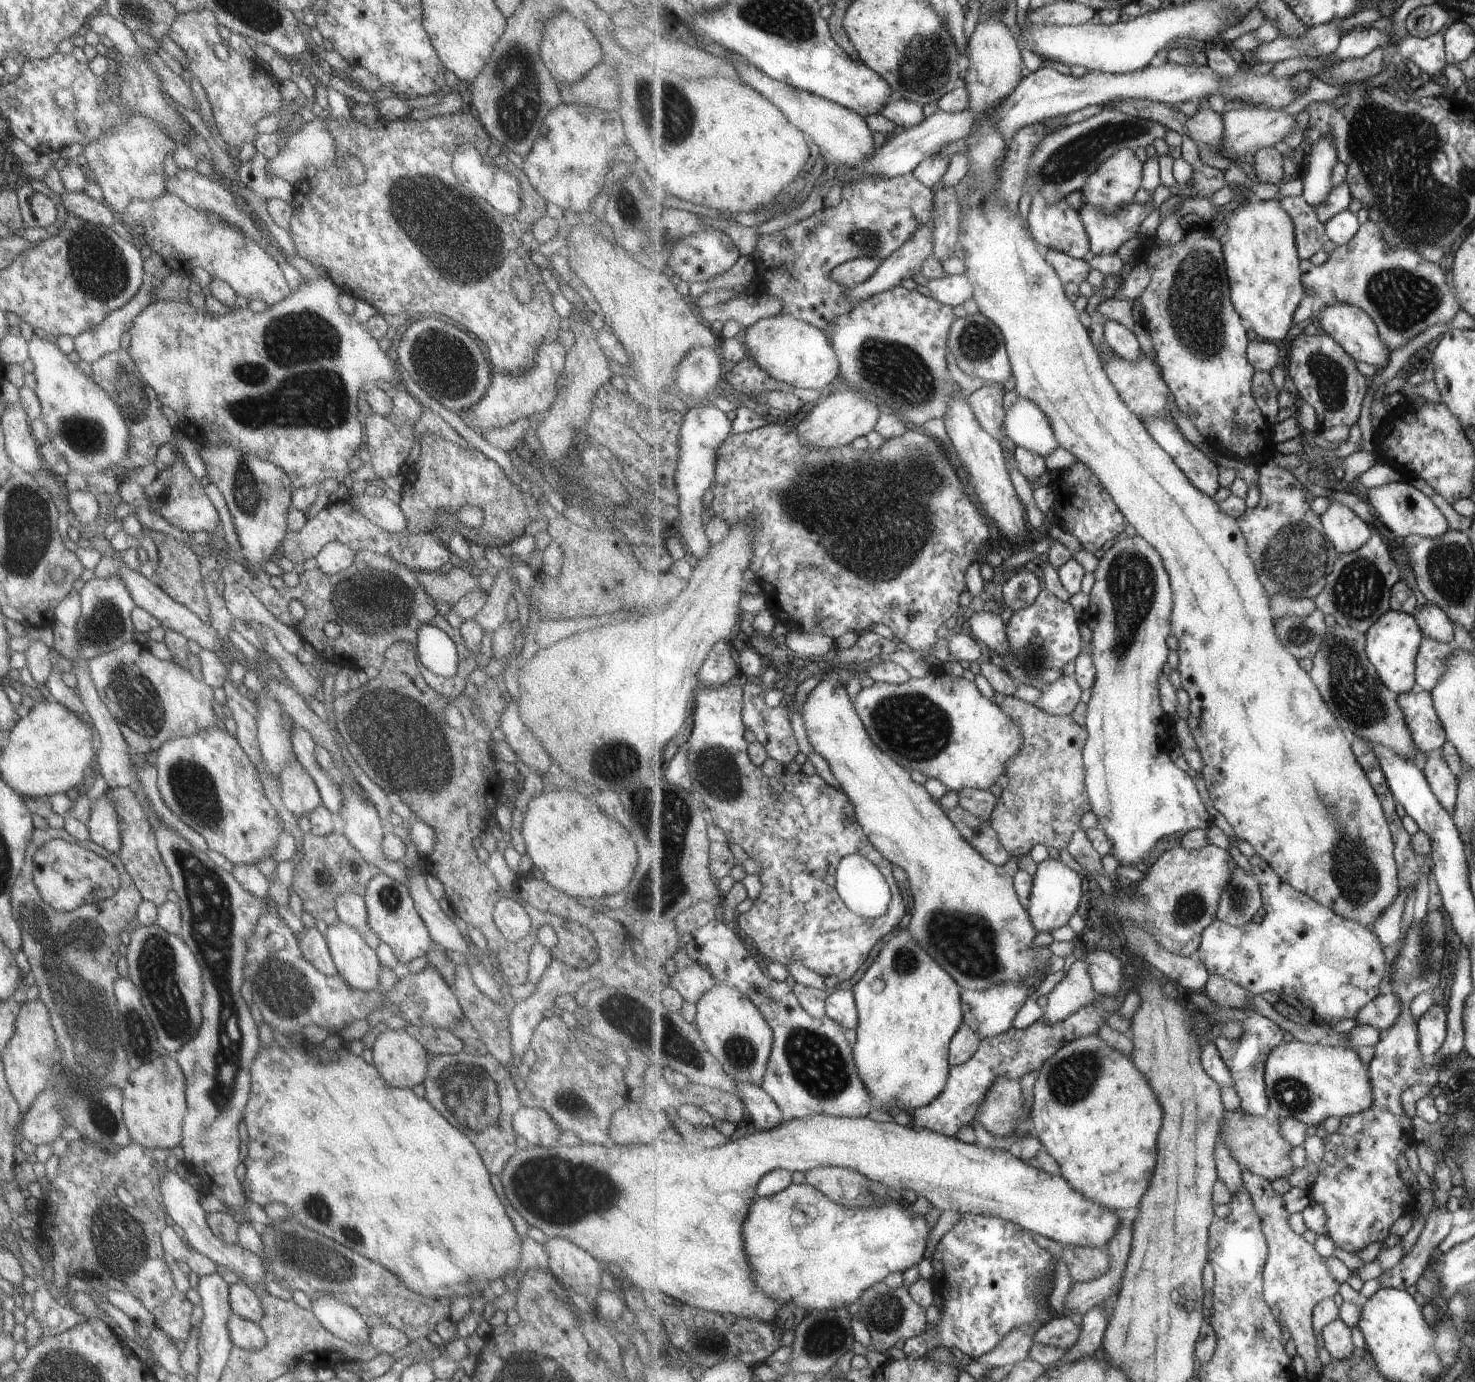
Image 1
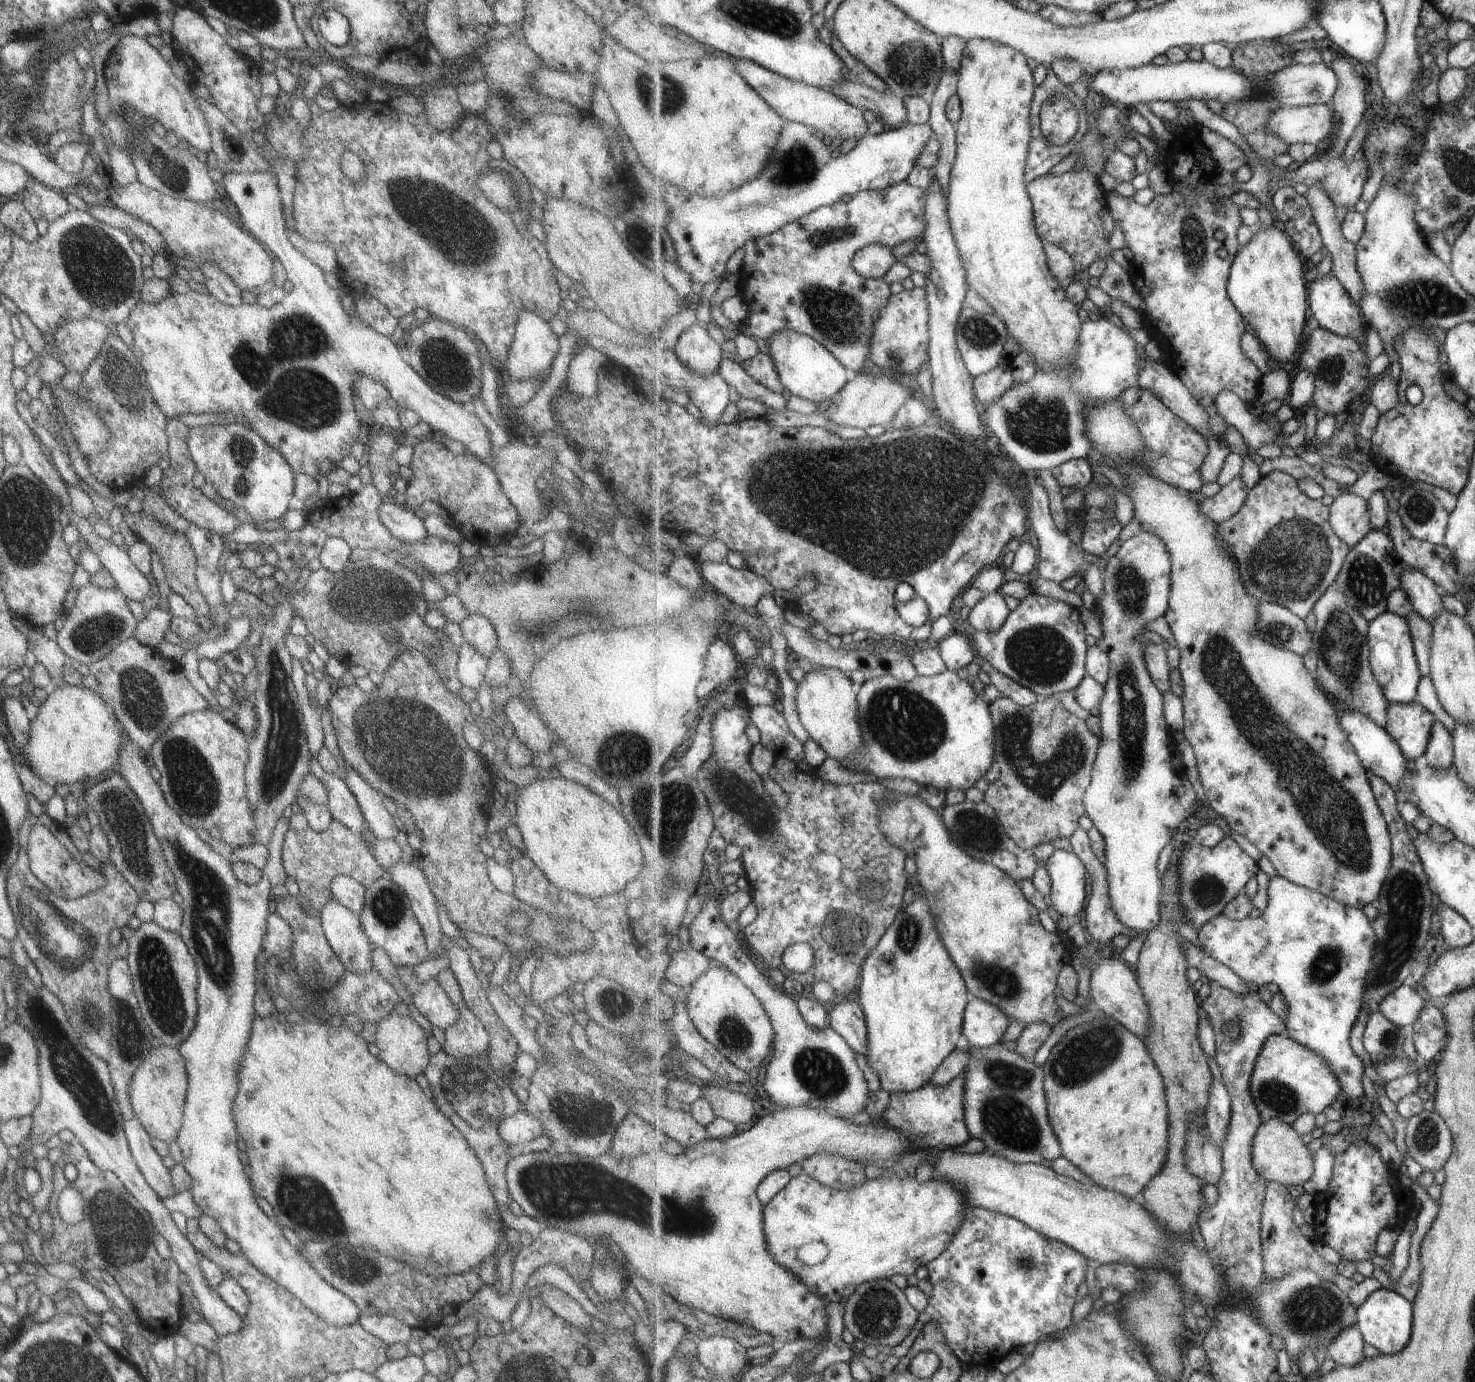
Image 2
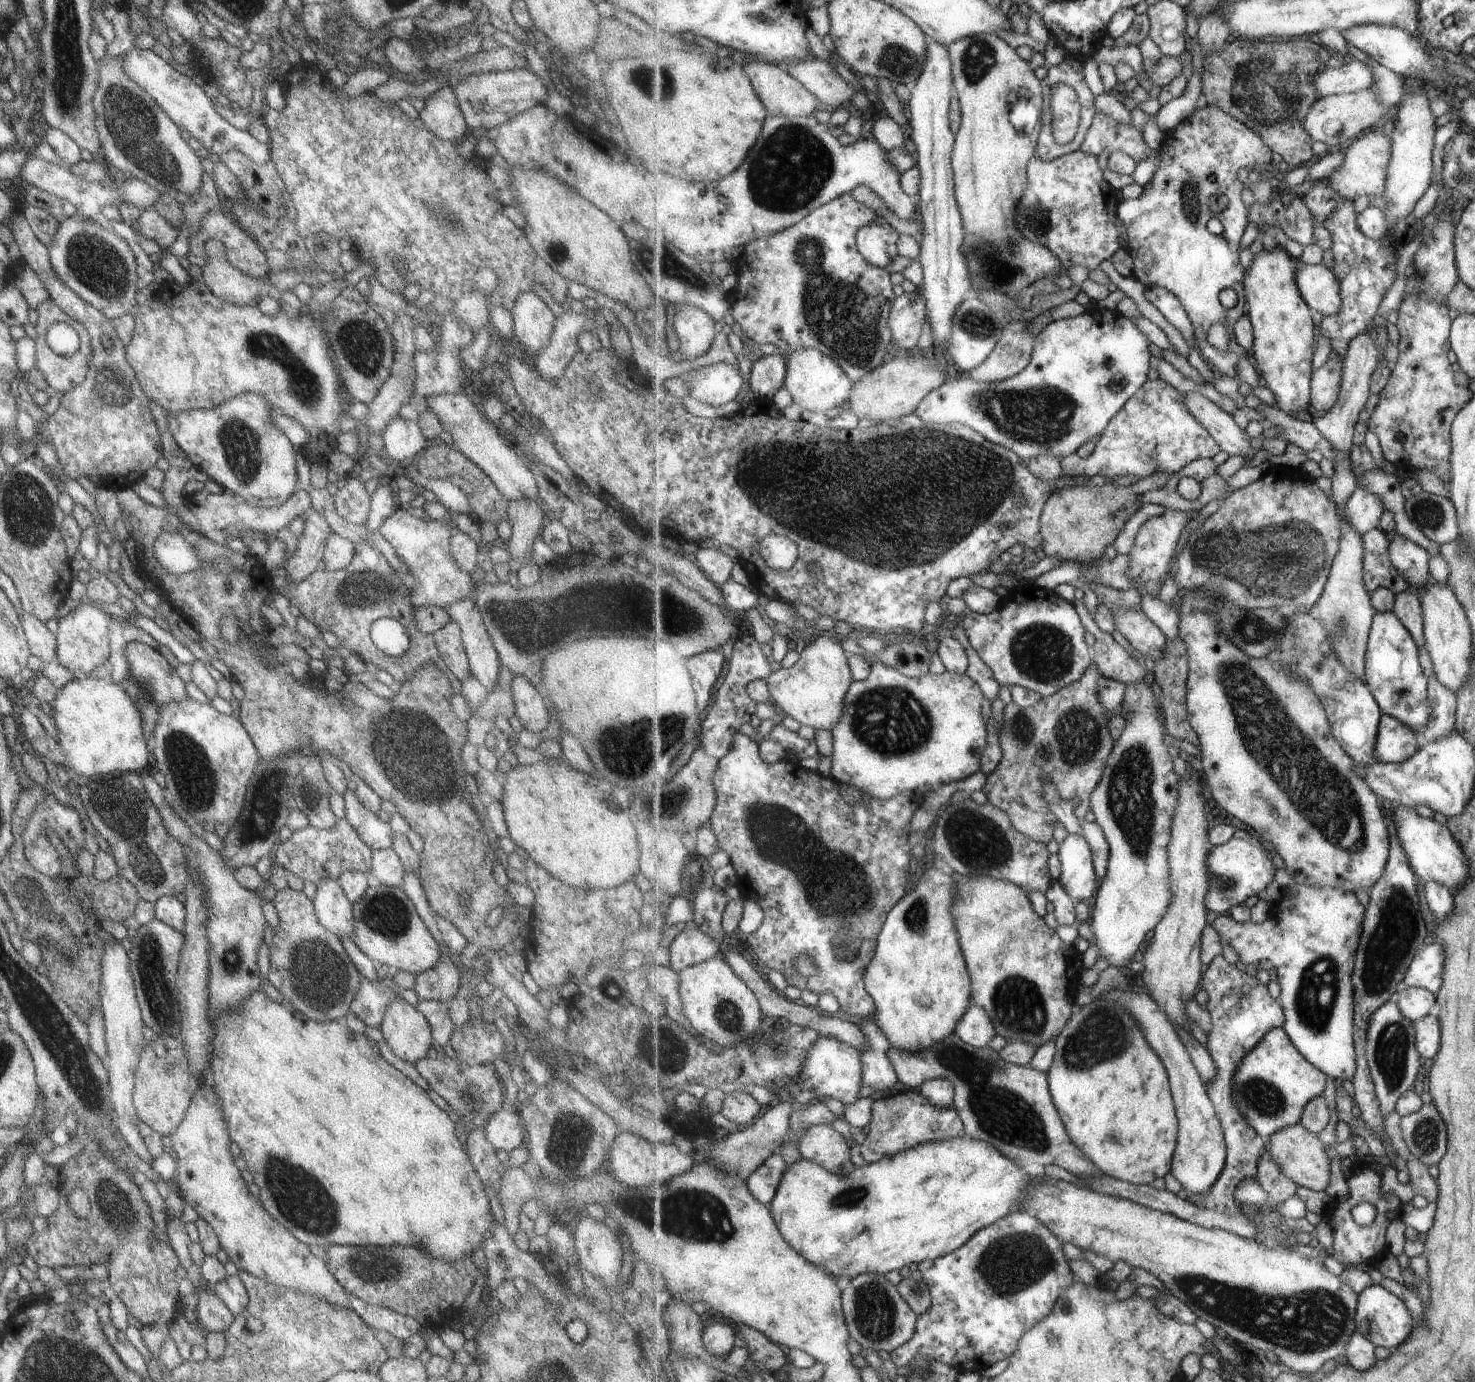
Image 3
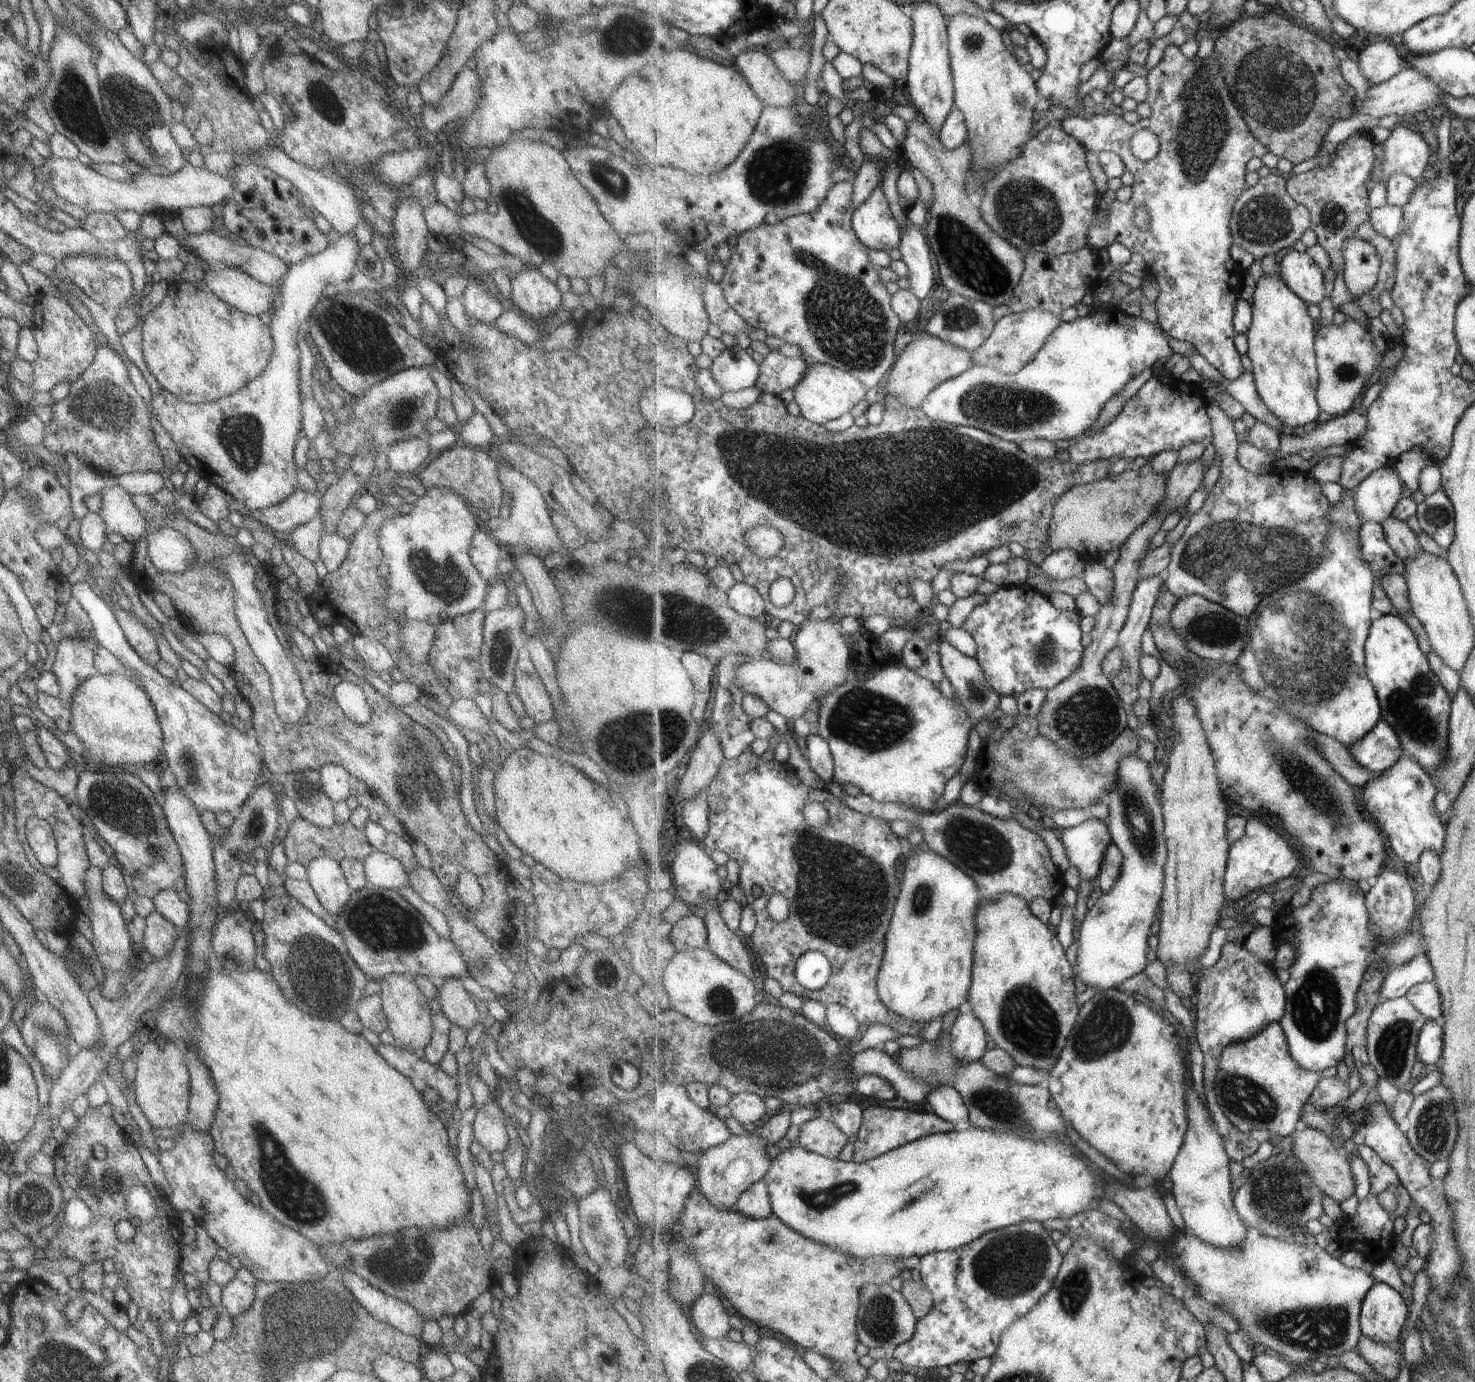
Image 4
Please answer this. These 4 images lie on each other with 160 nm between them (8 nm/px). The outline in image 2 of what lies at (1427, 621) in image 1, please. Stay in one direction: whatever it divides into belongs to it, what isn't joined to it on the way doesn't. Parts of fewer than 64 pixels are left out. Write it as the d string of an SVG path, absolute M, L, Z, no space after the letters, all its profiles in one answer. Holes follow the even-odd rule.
M1407 566L1405 568L1401 587L1407 591L1414 610L1433 624L1445 608L1437 585L1423 572L1409 569Z

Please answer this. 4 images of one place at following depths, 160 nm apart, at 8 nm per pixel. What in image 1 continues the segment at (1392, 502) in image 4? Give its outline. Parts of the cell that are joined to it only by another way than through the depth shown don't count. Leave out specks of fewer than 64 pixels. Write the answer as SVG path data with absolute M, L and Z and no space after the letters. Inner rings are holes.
M1332 502L1321 516L1327 536L1341 555L1360 550L1376 532L1375 524L1365 522L1355 510Z

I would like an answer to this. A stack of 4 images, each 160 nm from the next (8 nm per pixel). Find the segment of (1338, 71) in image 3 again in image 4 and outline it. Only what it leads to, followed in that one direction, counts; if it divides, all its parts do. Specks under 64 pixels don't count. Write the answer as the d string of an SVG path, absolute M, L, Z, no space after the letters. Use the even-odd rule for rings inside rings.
M1387 37L1355 54L1363 76L1372 85L1392 79L1405 68L1399 42L1400 37Z

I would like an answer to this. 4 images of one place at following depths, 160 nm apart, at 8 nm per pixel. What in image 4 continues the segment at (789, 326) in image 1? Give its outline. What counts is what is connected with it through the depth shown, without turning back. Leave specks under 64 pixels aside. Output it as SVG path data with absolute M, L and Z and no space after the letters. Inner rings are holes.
M813 363L793 392L801 416L820 425L847 414L857 402L861 402L867 396L867 390L868 388L849 371L838 369L830 364Z

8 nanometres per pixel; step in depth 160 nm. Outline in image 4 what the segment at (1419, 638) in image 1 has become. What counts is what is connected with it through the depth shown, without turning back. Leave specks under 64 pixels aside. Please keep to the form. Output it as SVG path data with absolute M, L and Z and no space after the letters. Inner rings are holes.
M1397 614L1375 617L1366 642L1365 665L1384 709L1382 719L1398 730L1404 750L1413 754L1425 770L1440 769L1448 759L1452 699L1405 619Z

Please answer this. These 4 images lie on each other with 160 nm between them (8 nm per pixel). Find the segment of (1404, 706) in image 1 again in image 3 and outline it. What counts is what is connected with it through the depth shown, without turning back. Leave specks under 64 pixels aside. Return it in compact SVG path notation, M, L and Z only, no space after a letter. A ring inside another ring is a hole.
M1384 714L1380 720L1376 755L1381 763L1402 763L1417 754L1422 741L1422 734L1413 727L1393 715Z

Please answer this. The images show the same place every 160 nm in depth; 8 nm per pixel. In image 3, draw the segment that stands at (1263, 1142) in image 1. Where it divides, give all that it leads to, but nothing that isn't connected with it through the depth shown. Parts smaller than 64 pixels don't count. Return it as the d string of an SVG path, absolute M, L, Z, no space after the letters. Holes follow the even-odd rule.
M1301 1123L1288 1126L1276 1132L1270 1140L1267 1140L1266 1152L1271 1155L1273 1162L1277 1164L1283 1175L1294 1180L1298 1186L1304 1186L1311 1190L1325 1190L1331 1180L1331 1166L1325 1145L1317 1134L1307 1130Z

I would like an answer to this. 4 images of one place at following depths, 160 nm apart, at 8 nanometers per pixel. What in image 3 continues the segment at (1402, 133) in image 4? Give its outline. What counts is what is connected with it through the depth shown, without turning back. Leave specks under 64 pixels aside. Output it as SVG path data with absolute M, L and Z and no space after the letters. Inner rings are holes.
M1369 130L1345 150L1343 163L1325 178L1328 185L1343 198L1353 201L1359 196L1381 196L1386 187L1386 176L1392 155L1392 141L1379 130Z

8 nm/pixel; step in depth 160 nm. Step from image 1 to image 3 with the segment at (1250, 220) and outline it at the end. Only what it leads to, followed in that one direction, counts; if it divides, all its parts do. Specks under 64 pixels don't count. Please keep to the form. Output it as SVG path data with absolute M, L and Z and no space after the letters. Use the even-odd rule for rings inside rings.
M1275 244L1272 250L1262 249L1253 257L1252 263L1245 271L1243 292L1247 297L1247 315L1251 319L1255 342L1251 356L1257 358L1257 364L1253 364L1257 372L1263 372L1265 380L1269 382L1269 388L1277 396L1277 406L1287 414L1306 418L1307 407L1311 396L1311 372L1313 372L1313 354L1315 354L1315 324L1311 316L1311 308L1301 294L1297 282L1298 273L1295 266L1296 259L1291 257L1285 247Z

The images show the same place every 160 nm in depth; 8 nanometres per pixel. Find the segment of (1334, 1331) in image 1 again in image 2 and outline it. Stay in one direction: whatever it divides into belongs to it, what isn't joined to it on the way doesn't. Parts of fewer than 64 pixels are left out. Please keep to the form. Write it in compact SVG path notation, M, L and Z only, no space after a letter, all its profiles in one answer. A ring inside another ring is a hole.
M1351 1325L1344 1328L1344 1331L1331 1339L1326 1352L1336 1365L1355 1366L1363 1360L1365 1354L1365 1339L1359 1327Z

